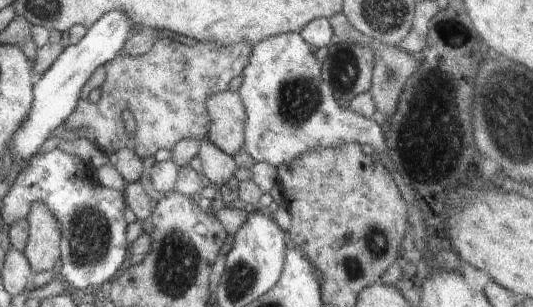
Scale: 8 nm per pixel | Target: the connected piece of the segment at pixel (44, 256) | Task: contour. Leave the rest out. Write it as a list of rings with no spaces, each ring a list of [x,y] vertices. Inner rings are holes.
[[[33,202],[28,216],[29,234],[23,254],[34,273],[53,270],[60,261],[61,226],[45,202]]]

